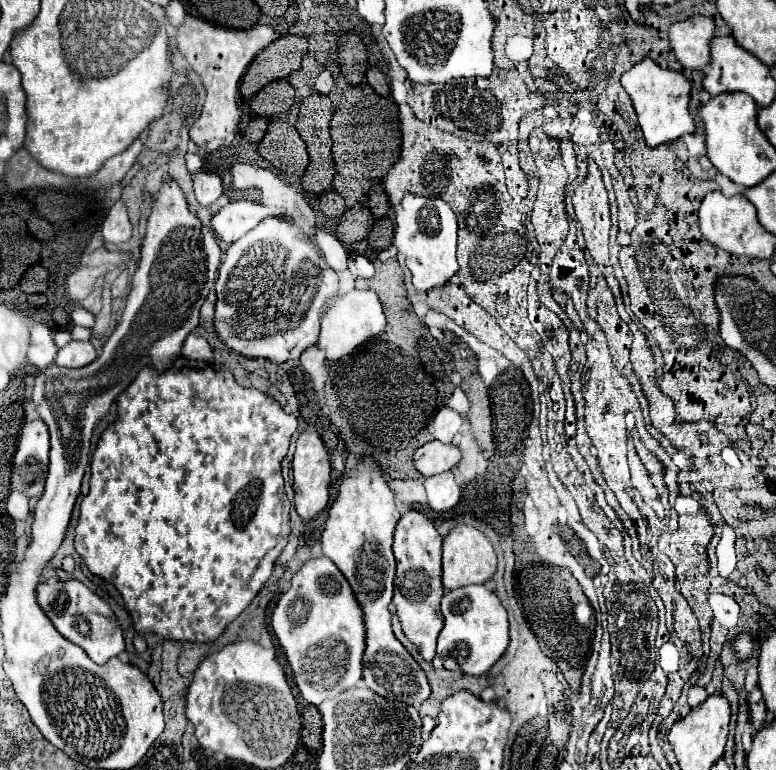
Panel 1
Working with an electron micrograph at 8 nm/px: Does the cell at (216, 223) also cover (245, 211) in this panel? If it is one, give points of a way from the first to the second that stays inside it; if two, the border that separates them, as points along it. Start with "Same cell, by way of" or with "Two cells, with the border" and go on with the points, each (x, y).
Same cell, by way of (221, 219)

